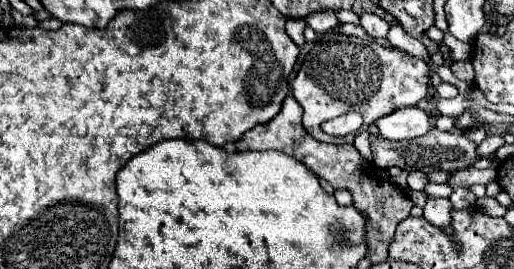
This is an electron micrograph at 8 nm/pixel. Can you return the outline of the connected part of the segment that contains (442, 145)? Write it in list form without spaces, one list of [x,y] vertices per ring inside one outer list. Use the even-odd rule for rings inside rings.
[[[432,128],[424,136],[416,140],[402,140],[402,142],[392,142],[384,140],[378,134],[370,134],[370,146],[374,154],[374,164],[380,168],[390,168],[390,166],[400,166],[402,170],[420,170],[420,172],[434,172],[434,170],[444,170],[444,172],[456,172],[474,166],[474,162],[480,158],[476,148],[478,144],[468,140],[462,132],[440,132],[438,128]]]

